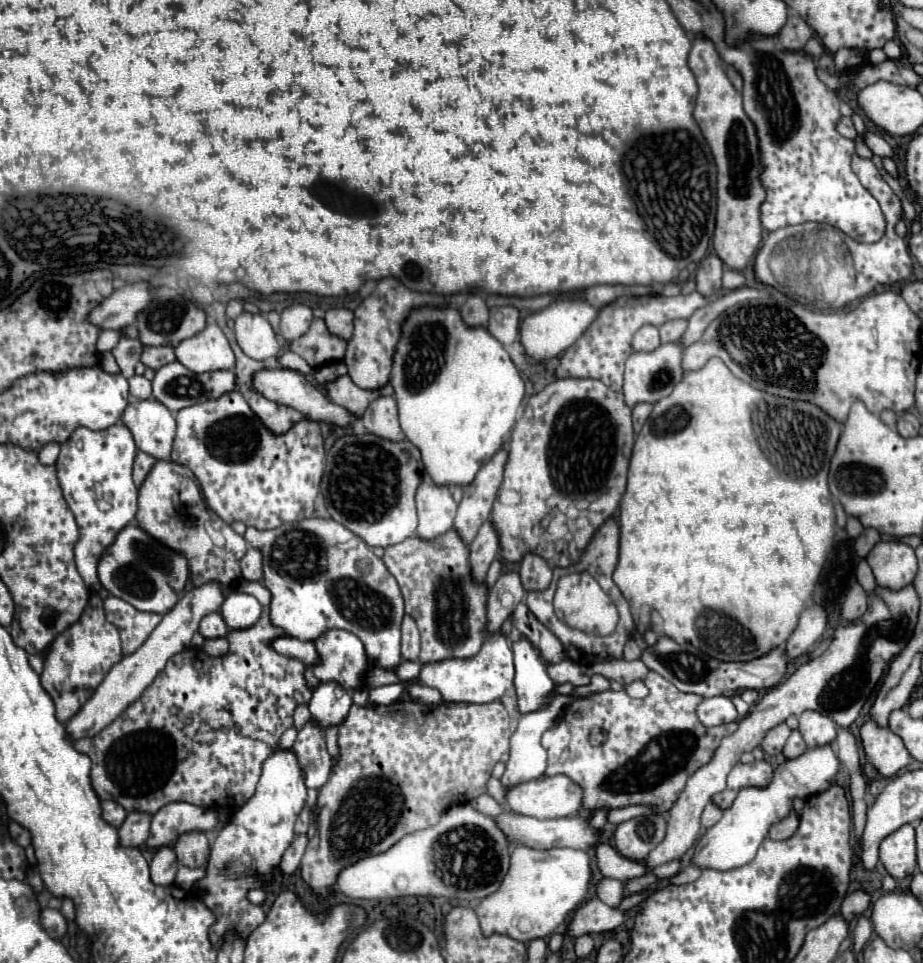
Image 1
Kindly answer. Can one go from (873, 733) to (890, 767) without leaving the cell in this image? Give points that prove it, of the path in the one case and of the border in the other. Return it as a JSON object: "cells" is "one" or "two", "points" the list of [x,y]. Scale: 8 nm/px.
{"cells":"one","points":[[883,762]]}

